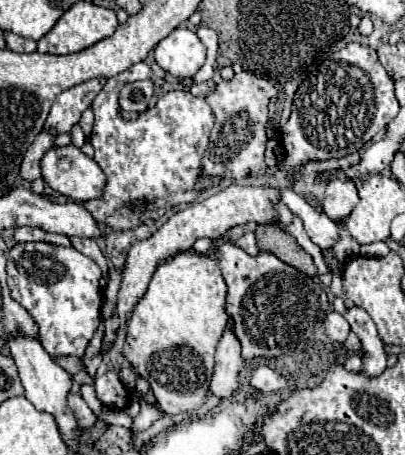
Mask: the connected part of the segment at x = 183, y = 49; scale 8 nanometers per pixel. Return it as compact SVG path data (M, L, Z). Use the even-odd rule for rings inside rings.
M177 27L155 47L155 61L163 71L187 81L201 69L205 61L205 45L193 31Z

